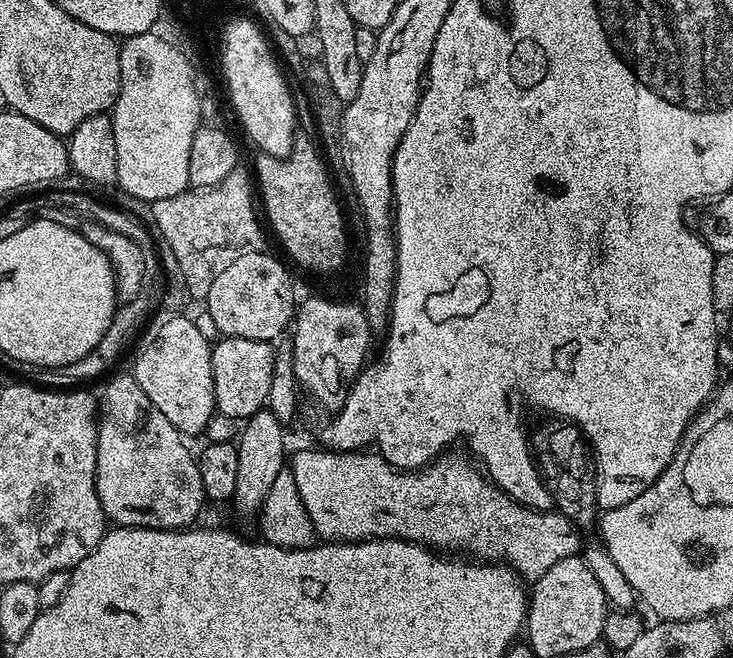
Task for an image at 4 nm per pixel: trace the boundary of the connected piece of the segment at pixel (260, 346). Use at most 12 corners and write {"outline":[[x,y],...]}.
{"outline":[[212,344],[221,416],[243,422],[268,403],[273,345]]}

